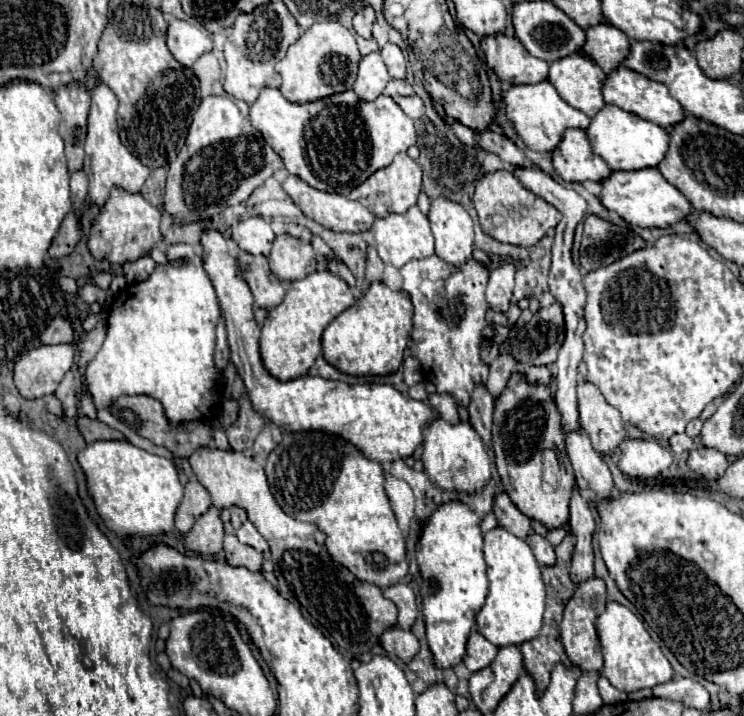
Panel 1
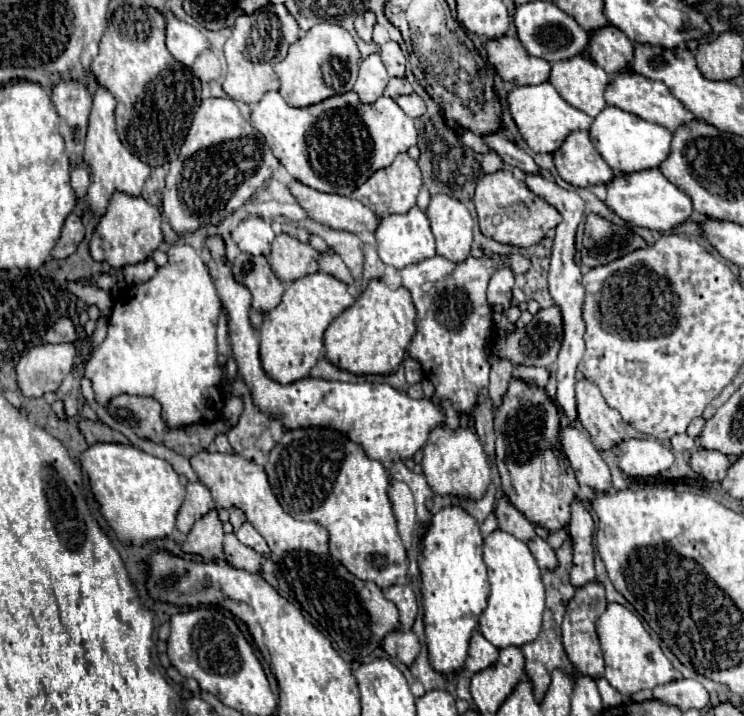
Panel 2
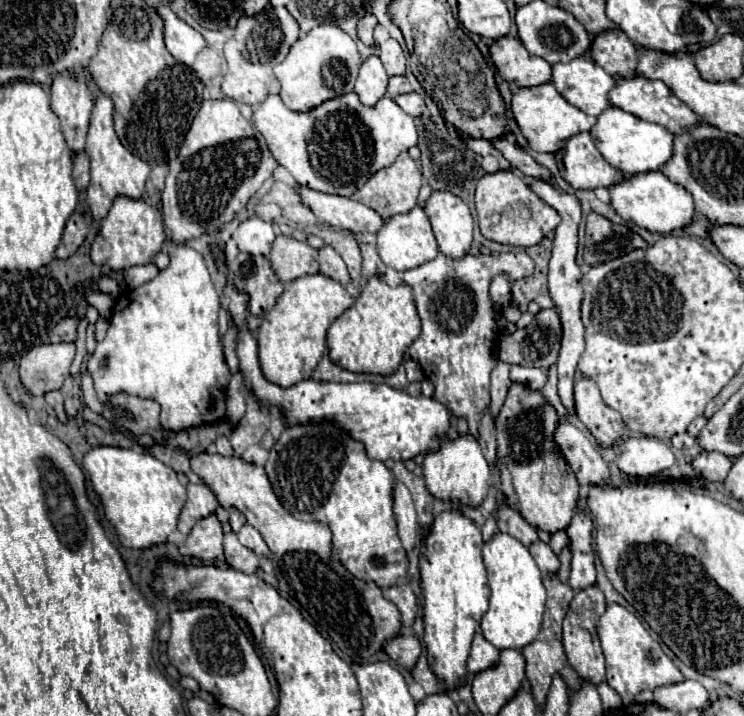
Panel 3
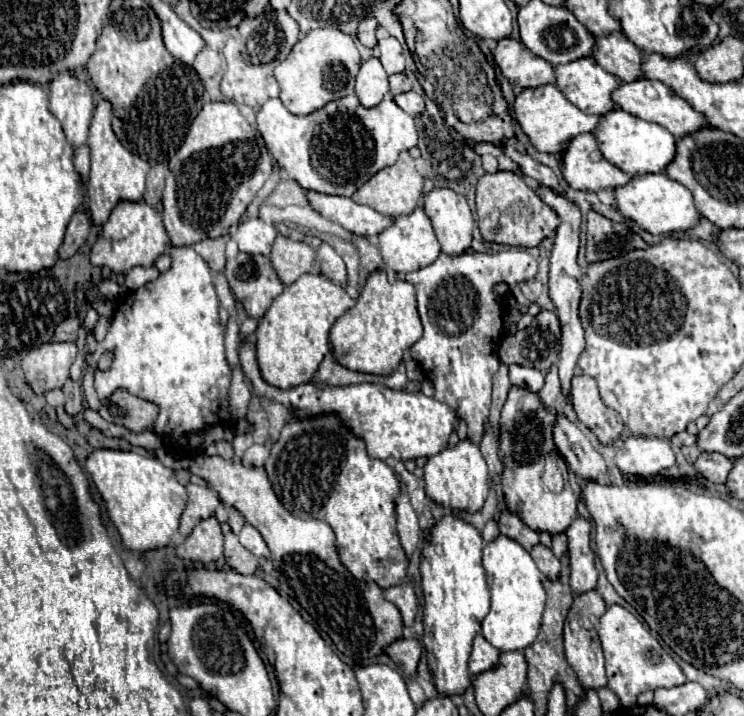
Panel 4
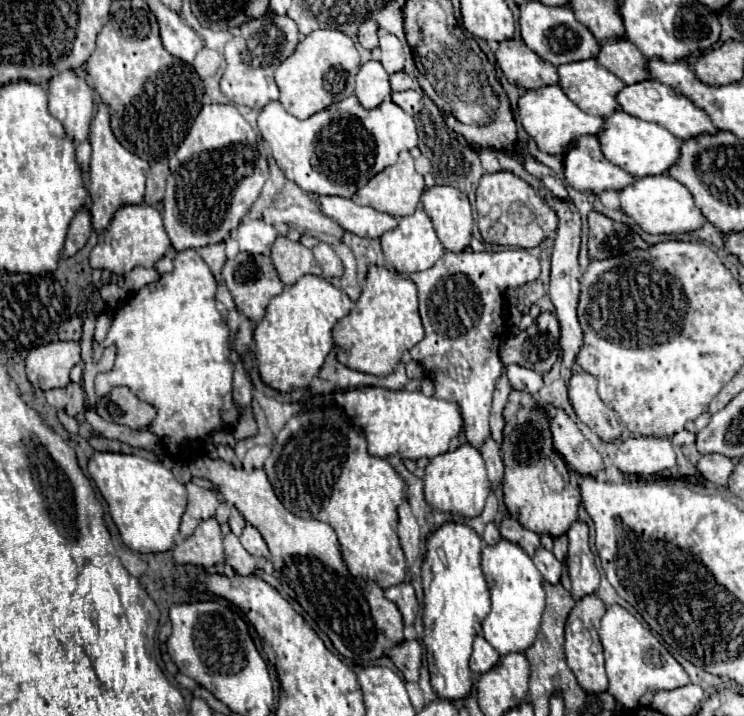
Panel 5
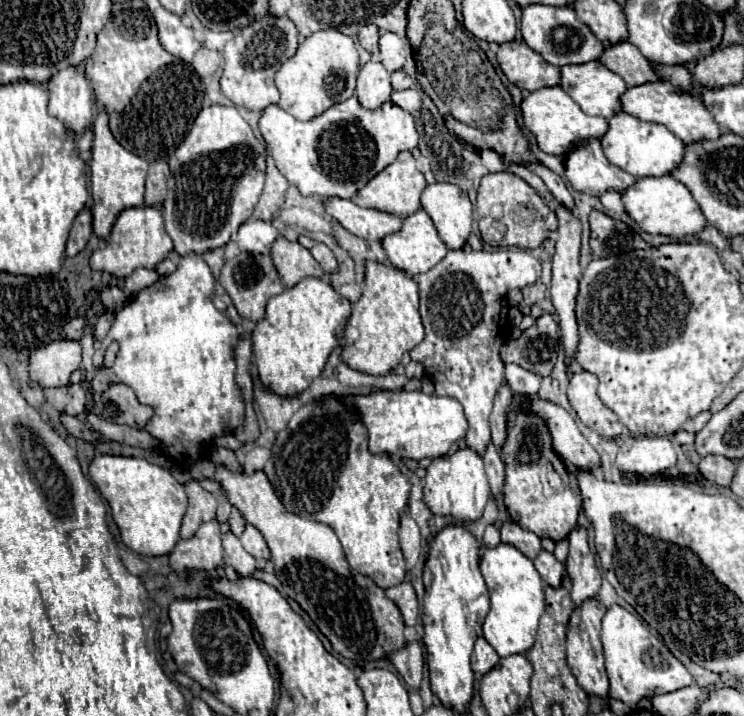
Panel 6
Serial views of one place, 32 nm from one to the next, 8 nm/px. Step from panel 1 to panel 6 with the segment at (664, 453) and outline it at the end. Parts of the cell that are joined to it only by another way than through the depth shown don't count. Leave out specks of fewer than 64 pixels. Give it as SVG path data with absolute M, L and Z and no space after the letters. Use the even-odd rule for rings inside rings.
M674 435L626 438L616 458L618 470L642 476L664 474L676 464L676 450L671 437Z

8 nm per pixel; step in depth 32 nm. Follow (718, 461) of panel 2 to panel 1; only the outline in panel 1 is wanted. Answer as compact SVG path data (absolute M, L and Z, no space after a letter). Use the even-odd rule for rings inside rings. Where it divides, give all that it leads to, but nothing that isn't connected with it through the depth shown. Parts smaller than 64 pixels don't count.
M696 448L690 452L690 458L688 458L688 468L694 470L696 474L704 476L706 480L718 480L726 468L728 468L728 458L718 452L718 450L712 450L712 448Z

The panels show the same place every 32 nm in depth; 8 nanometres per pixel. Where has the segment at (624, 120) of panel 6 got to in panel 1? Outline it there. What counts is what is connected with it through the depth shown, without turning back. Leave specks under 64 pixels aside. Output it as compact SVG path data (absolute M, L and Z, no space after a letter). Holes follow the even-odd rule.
M606 104L590 122L588 130L588 140L594 148L594 152L598 156L602 156L602 160L614 170L642 170L642 168L654 168L658 166L666 152L668 152L668 142L670 142L670 134L666 128L652 124L636 114L630 114L622 108L616 108L612 104Z

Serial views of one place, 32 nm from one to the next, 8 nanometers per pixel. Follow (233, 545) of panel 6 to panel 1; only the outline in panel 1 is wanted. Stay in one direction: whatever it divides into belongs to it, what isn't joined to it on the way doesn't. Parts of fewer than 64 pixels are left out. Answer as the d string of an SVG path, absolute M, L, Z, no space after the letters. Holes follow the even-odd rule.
M228 534L224 538L224 552L226 552L226 562L232 566L244 566L250 572L258 572L262 566L262 554L242 544L234 534Z

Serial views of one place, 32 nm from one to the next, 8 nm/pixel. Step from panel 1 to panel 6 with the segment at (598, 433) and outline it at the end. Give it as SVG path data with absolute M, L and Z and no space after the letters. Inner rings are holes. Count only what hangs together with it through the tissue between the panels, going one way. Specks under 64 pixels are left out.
M576 372L570 378L568 384L568 400L572 408L576 410L578 418L598 432L604 438L616 438L622 432L622 424L618 416L602 404L602 400L596 394L598 380L590 372Z

